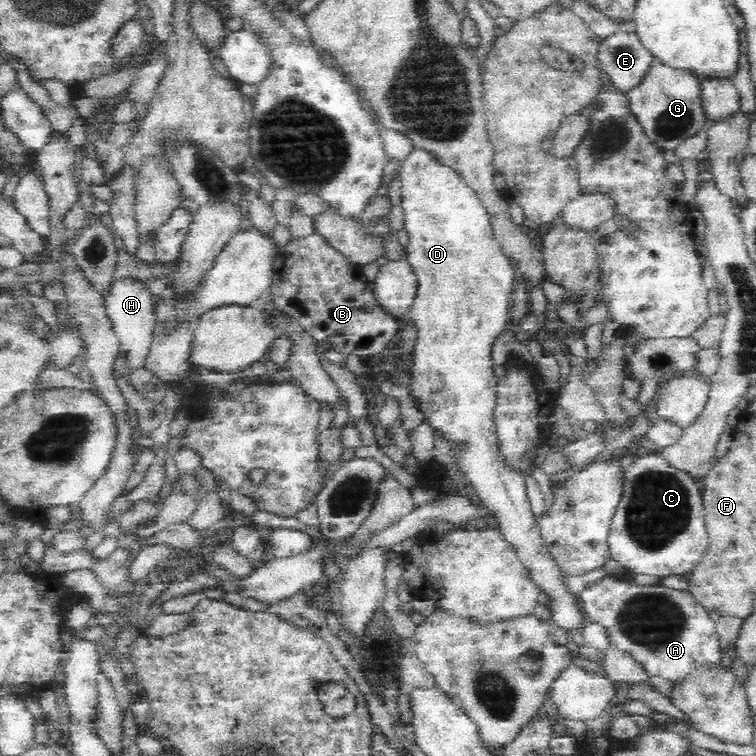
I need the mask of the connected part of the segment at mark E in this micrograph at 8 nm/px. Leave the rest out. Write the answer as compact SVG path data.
M618 31L601 39L597 59L605 80L624 93L638 86L644 80L644 76L648 74L655 60L652 54L644 48L637 33L626 31Z

